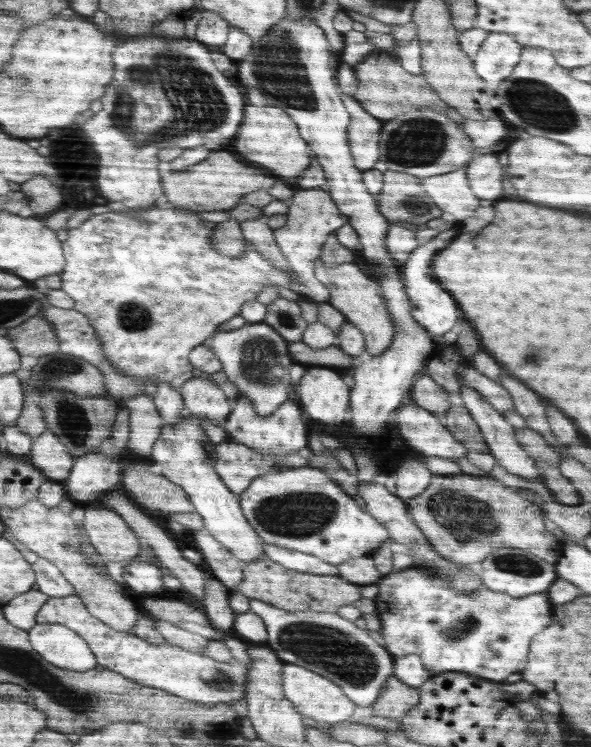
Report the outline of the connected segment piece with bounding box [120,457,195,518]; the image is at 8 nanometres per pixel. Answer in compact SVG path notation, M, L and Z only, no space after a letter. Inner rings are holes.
M123 459L120 487L130 492L138 504L154 512L154 516L165 516L171 512L194 512L184 489L161 475L152 474L146 463L128 462Z

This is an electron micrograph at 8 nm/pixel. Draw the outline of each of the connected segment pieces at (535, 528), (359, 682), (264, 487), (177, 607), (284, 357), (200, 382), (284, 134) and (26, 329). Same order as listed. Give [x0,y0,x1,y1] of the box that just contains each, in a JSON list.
[[406,475,563,564],[249,599,395,707],[239,465,388,565],[137,596,210,626],[203,322,296,415],[178,374,237,426],[236,106,310,182],[5,315,59,357]]

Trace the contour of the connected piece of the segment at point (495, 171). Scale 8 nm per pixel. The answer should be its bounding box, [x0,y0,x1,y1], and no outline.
[466,154,502,200]

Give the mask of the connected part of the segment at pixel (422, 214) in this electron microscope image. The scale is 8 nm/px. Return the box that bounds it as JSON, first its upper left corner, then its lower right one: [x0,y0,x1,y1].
[378,171,444,224]

